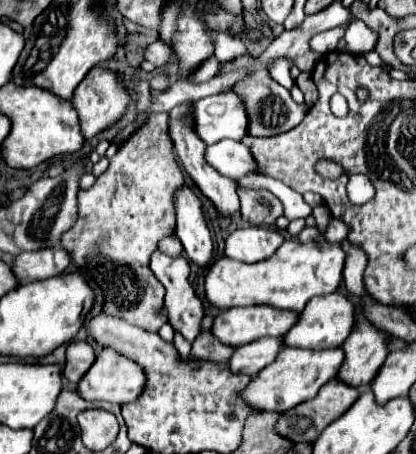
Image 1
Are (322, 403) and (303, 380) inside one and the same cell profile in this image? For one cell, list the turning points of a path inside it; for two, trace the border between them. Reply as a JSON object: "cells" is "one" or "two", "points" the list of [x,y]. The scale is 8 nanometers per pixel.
{"cells":"two","points":[[278,413],[286,412],[297,406],[297,404],[301,404],[301,402],[315,398],[323,384],[326,384],[329,380],[336,379]]}

